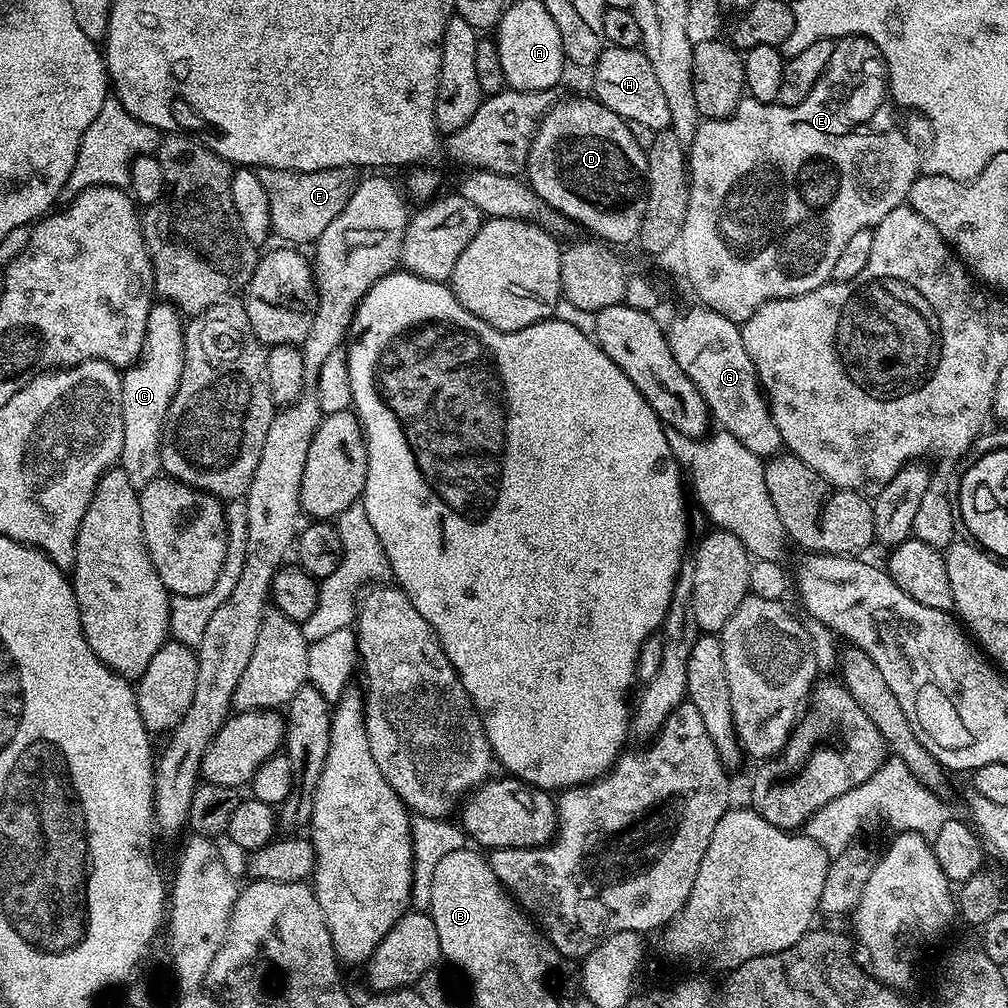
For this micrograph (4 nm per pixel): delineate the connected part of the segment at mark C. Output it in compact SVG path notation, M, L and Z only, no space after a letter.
M167 302L153 303L150 314L146 318L146 334L140 358L129 368L123 369L120 377L122 390L122 450L118 467L126 470L126 478L130 478L130 486L136 489L145 488L148 483L161 475L160 435L166 418L166 410L170 410L170 402L178 390L178 382L182 378L184 365L184 326L185 321L174 305Z

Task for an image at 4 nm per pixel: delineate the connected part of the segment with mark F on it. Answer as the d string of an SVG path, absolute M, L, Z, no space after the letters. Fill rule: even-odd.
M350 167L350 168L327 168L326 170L314 170L313 172L291 172L290 170L278 170L277 168L258 168L256 169L256 173L258 174L258 178L262 178L262 186L266 189L266 195L268 200L270 201L270 222L272 223L272 231L278 237L281 236L281 241L287 242L289 245L292 246L304 246L300 244L308 244L311 245L315 240L319 238L322 234L322 230L326 230L326 226L330 226L330 222L334 222L334 218L338 218L338 214L342 214L342 206L346 206L346 202L350 202L350 194L354 194L354 190L356 189L358 183L358 172L357 169Z

